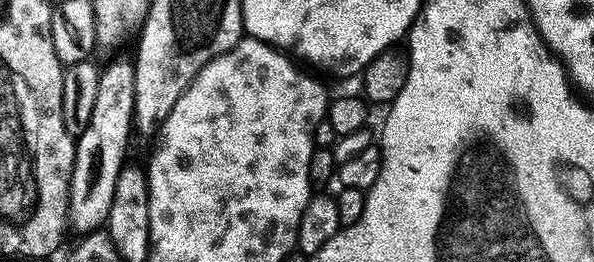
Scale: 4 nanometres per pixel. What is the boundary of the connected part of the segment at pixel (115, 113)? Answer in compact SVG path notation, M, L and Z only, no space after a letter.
M130 60L115 61L107 70L99 74L96 103L87 130L75 143L75 162L71 168L71 180L67 187L67 219L70 228L75 228L79 235L96 232L99 225L108 220L113 212L111 204L117 196L117 175L123 169L127 157L127 140L131 137L131 121L135 117L135 66Z

